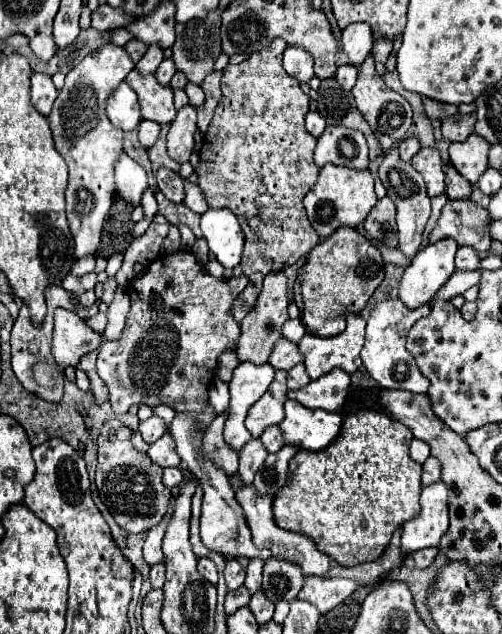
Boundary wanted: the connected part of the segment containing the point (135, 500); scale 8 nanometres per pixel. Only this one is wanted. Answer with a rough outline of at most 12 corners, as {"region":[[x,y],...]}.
{"region":[[104,423],[96,487],[128,533],[162,521],[162,467],[132,445],[132,429]]}

